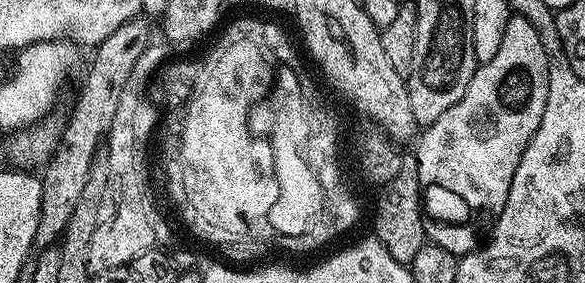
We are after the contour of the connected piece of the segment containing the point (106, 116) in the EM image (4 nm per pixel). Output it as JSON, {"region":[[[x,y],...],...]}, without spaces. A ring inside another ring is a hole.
{"region":[[[144,17],[134,18],[114,33],[110,33],[110,37],[99,40],[97,47],[100,48],[88,67],[88,76],[80,87],[80,96],[72,107],[72,116],[69,117],[64,131],[62,127],[59,132],[56,152],[44,164],[39,176],[40,207],[34,242],[37,248],[53,246],[63,236],[70,221],[70,213],[74,213],[74,205],[78,203],[78,196],[86,185],[88,174],[92,172],[93,162],[97,158],[96,150],[99,147],[101,150],[102,137],[107,136],[114,121],[122,85],[126,85],[126,77],[130,77],[130,69],[134,69],[138,57],[142,57],[142,53],[149,50],[147,22],[149,23],[149,20]]]}

